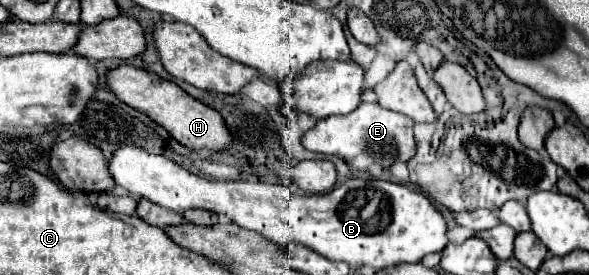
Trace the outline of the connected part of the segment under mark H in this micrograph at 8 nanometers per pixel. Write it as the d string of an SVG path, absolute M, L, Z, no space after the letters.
M117 66L107 70L107 88L127 106L145 112L153 122L163 126L179 144L183 144L189 150L213 150L221 152L227 150L233 144L233 136L229 128L225 126L221 114L195 98L191 98L185 90L181 90L175 82L167 82L151 72L145 72L135 66Z

